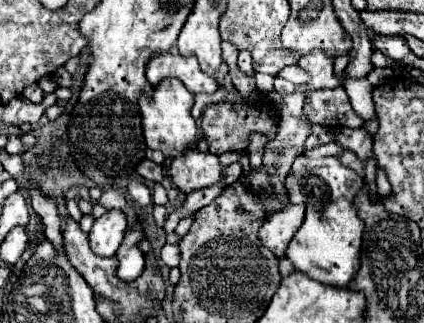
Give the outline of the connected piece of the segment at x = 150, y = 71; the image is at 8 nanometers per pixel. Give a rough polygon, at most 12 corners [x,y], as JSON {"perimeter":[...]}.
{"perimeter":[[163,53],[147,65],[157,87],[177,77],[191,93],[215,93],[215,79],[195,57]]}

